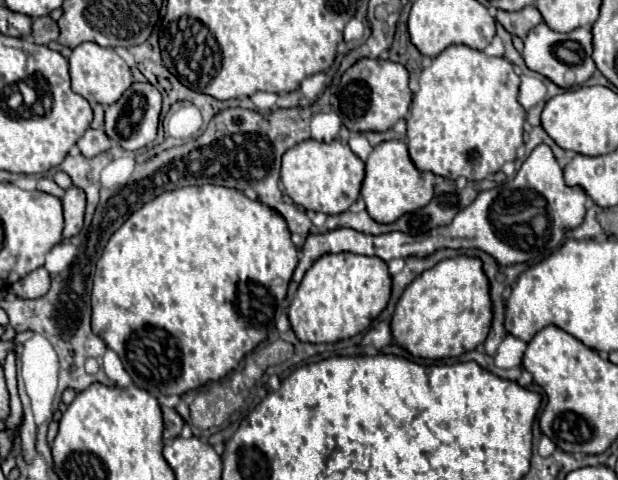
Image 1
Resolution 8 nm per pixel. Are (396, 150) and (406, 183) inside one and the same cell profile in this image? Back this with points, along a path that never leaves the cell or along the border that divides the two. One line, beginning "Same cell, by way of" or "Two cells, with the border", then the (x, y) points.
Same cell, by way of (412, 176)

